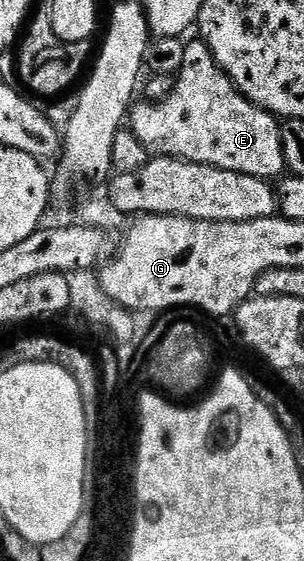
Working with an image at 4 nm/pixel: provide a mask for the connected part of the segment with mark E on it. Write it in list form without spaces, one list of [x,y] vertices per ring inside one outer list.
[[[201,39],[194,40],[187,41],[185,63],[177,74],[175,90],[158,103],[136,104],[129,113],[129,128],[135,132],[148,154],[157,157],[179,157],[183,161],[264,179],[282,178],[287,164],[281,147],[280,118],[260,105],[254,105],[244,93],[240,93],[211,54],[210,47]]]

